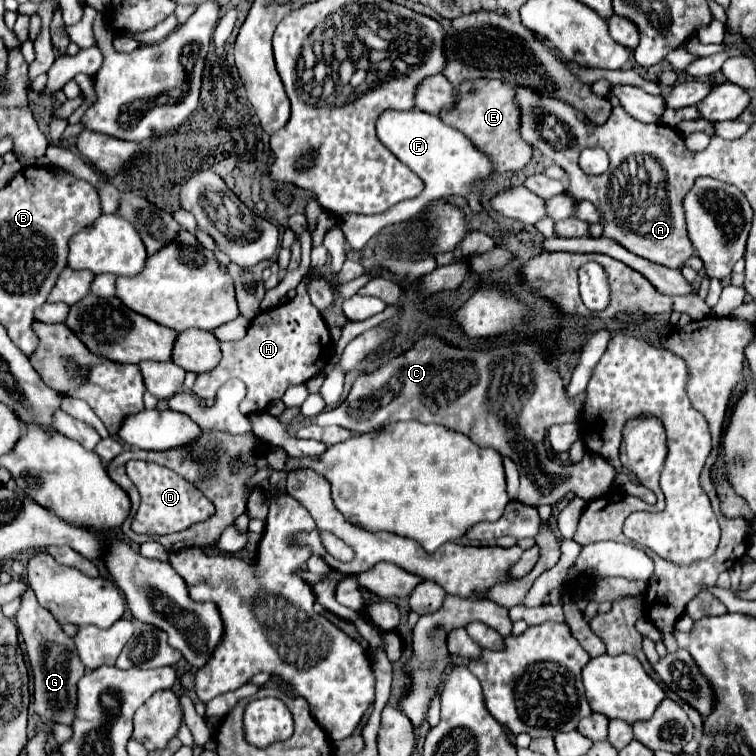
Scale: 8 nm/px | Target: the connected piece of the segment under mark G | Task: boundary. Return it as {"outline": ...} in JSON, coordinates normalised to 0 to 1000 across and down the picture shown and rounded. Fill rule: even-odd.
{"outline":[[[37,778],[32,786],[29,804],[24,807],[21,825],[29,839],[29,847],[34,852],[34,862],[42,878],[45,889],[45,942],[58,952],[58,955],[77,955],[77,958],[95,958],[101,947],[101,905],[111,894],[111,878],[106,876],[103,860],[98,854],[98,847],[85,839],[82,828],[58,807],[42,780]]]}

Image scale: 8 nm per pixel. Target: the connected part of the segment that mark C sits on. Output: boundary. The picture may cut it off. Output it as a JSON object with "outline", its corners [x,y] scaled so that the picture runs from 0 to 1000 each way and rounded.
{"outline":[[[558,444],[558,447],[545,458],[545,463],[540,463],[537,468],[532,468],[532,471],[526,471],[526,474],[511,479],[508,484],[503,484],[503,487],[500,487],[497,492],[492,492],[492,495],[476,495],[476,497],[471,500],[471,505],[468,505],[468,511],[466,511],[460,526],[458,526],[447,540],[421,548],[421,550],[418,550],[418,561],[421,561],[421,563],[452,563],[452,566],[458,566],[458,569],[466,569],[468,574],[484,574],[484,571],[500,569],[500,566],[505,566],[505,563],[511,563],[511,561],[519,561],[519,558],[550,556],[550,558],[558,558],[558,561],[582,561],[582,563],[590,563],[590,566],[595,566],[595,569],[611,571],[611,574],[616,574],[622,582],[627,582],[635,593],[653,593],[653,595],[661,598],[664,603],[680,608],[680,614],[685,616],[685,624],[688,624],[688,653],[685,653],[685,661],[693,664],[693,667],[701,667],[701,669],[712,672],[712,669],[717,669],[717,667],[728,667],[728,669],[735,667],[735,664],[743,661],[754,648],[757,648],[762,656],[772,659],[775,664],[778,664],[778,661],[788,661],[788,659],[794,659],[794,653],[802,653],[802,651],[807,648],[810,638],[812,638],[812,630],[815,630],[815,627],[812,627],[810,616],[802,616],[802,614],[799,614],[796,606],[788,606],[788,603],[783,603],[783,601],[775,601],[772,608],[770,608],[767,614],[757,616],[757,614],[728,611],[728,606],[725,606],[725,601],[722,601],[722,593],[720,593],[720,574],[722,574],[722,569],[725,569],[730,561],[743,561],[743,558],[762,558],[762,561],[765,561],[765,556],[767,556],[767,542],[770,542],[770,540],[772,540],[772,521],[767,521],[767,524],[762,524],[762,526],[751,526],[751,521],[749,521],[749,516],[746,516],[746,508],[743,508],[743,500],[741,500],[738,495],[733,495],[730,481],[722,476],[720,463],[717,463],[717,458],[712,458],[712,455],[704,455],[704,452],[688,455],[688,452],[683,452],[683,455],[675,455],[675,458],[667,458],[667,460],[656,460],[656,463],[643,463],[643,466],[638,466],[635,460],[624,460],[624,463],[598,460],[598,458],[587,455],[582,447]]]}

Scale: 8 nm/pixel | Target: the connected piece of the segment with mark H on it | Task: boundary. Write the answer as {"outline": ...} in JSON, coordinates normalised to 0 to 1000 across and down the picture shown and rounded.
{"outline":[[[402,365],[392,378],[394,386],[386,397],[341,415],[328,429],[328,442],[323,450],[291,455],[291,481],[280,492],[262,495],[257,508],[257,521],[262,526],[283,526],[288,513],[302,500],[317,500],[325,508],[325,526],[317,532],[317,545],[339,548],[349,545],[362,529],[370,529],[381,511],[405,508],[413,497],[429,489],[431,479],[439,474],[439,460],[434,458],[434,431],[410,399],[407,373],[410,368]]]}

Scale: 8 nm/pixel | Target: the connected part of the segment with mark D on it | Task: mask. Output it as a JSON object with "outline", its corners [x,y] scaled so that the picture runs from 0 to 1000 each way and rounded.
{"outline":[[[169,608],[167,627],[177,638],[185,651],[185,672],[175,688],[175,698],[185,706],[228,706],[249,698],[257,690],[278,685],[283,680],[280,664],[249,635],[217,619],[212,614],[190,611],[190,608]]]}

